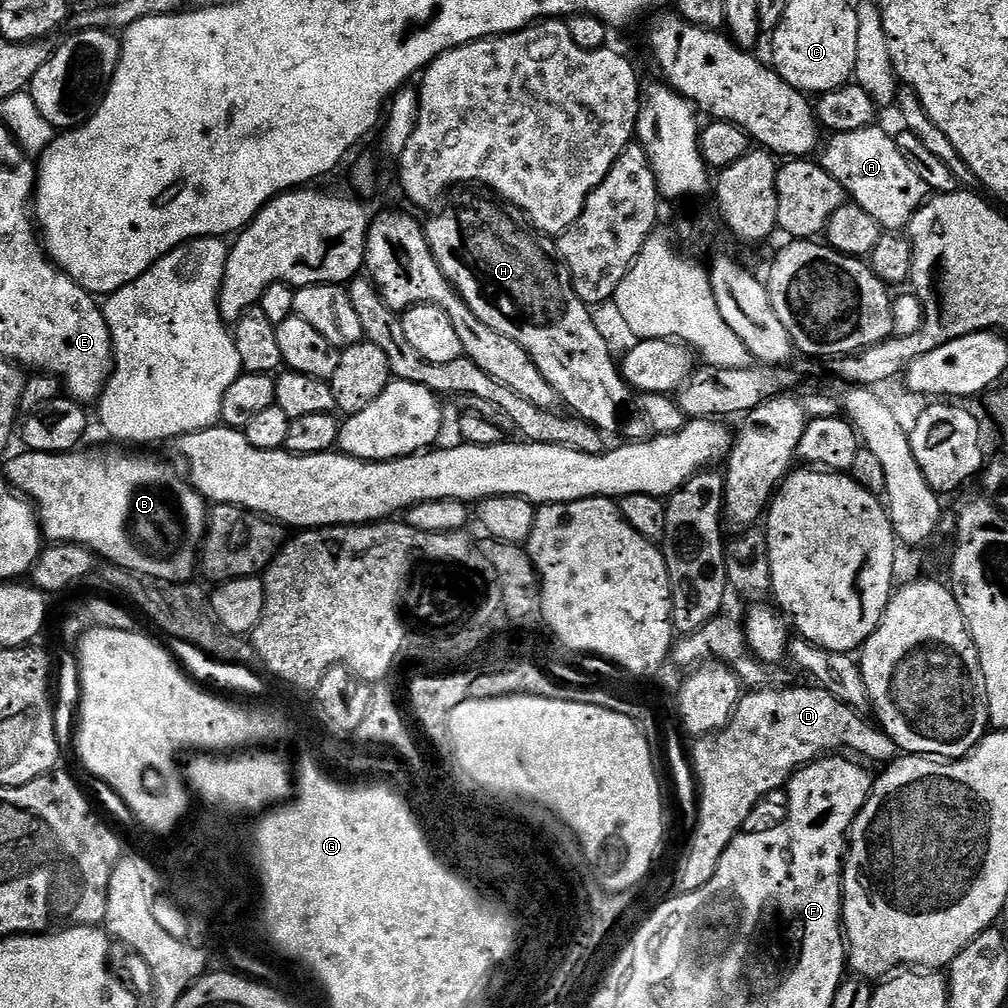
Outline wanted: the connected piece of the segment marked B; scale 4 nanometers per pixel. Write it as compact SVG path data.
M24 450L21 456L13 455L7 461L9 464L2 476L38 509L41 533L47 539L49 536L49 541L80 544L92 549L101 561L149 580L191 581L192 571L195 573L198 568L198 553L208 522L209 509L204 497L181 477L180 481L171 466L160 460L140 460L136 456L119 456L116 452L104 457L100 452L84 451L55 456Z

